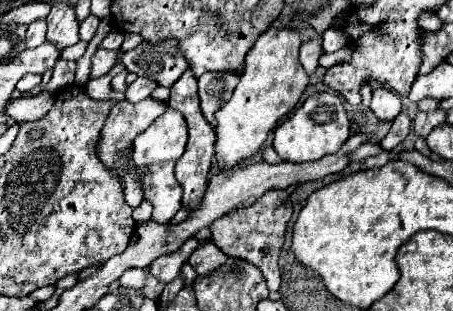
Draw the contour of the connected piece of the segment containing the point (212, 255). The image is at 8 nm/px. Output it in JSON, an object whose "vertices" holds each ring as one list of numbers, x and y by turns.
{"vertices":[[208,241,208,243,200,245,200,247,190,255,188,263,190,263,190,265,194,267,194,271,202,277,202,275,212,275,214,271,218,271,218,267,224,265,226,259,228,259,228,257,226,257,212,241]]}

